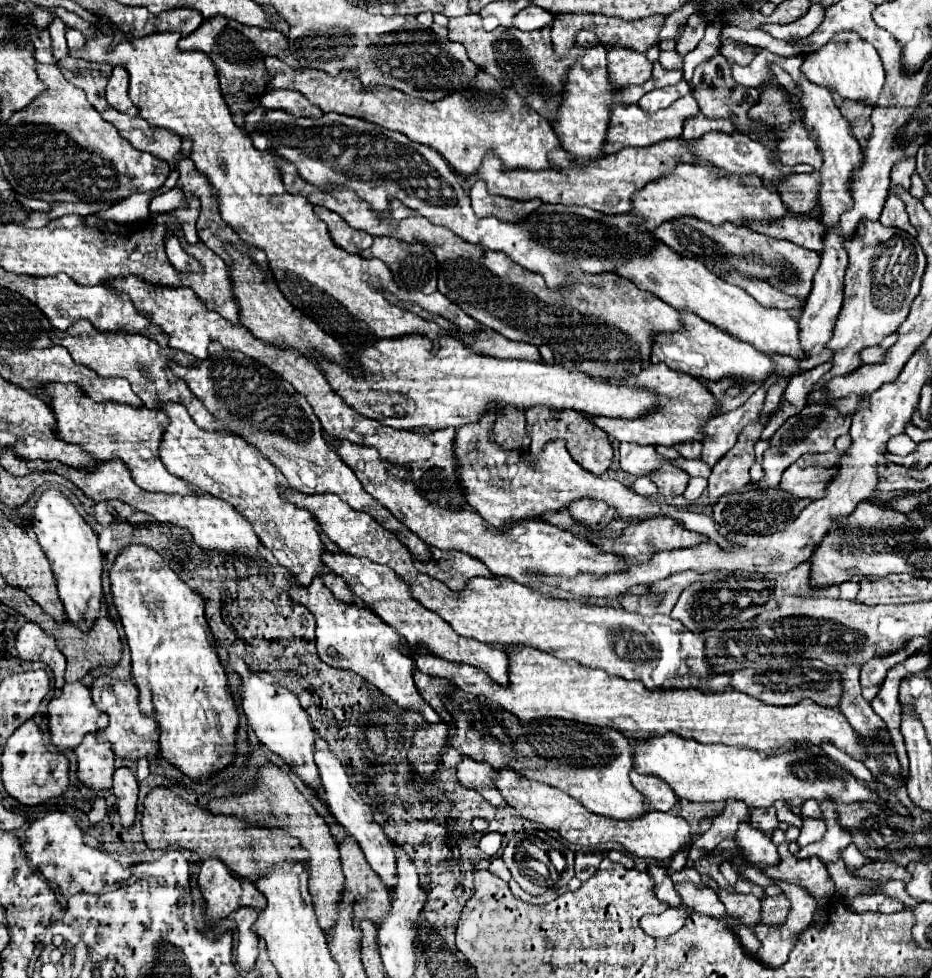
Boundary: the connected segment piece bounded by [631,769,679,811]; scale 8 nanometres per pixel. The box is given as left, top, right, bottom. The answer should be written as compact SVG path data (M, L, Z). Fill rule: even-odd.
M633 769L631 781L657 811L669 811L679 801L677 795L673 793L673 789L663 779L659 779L657 775L643 775L643 773L637 773Z

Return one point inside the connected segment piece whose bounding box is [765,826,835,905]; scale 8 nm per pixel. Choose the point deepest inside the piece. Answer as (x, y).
(811, 873)

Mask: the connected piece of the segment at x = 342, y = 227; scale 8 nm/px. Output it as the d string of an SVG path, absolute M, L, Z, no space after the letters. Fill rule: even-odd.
M315 207L315 213L321 221L327 223L329 227L329 235L333 239L333 243L341 249L345 249L347 253L361 253L363 249L371 247L373 237L369 233L363 231L355 231L351 229L343 217L339 217L337 213L325 209L325 207Z

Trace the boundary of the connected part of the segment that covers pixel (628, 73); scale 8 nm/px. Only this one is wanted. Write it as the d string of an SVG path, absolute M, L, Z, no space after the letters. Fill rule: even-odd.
M609 49L609 75L615 87L641 85L651 77L653 63L635 49Z

